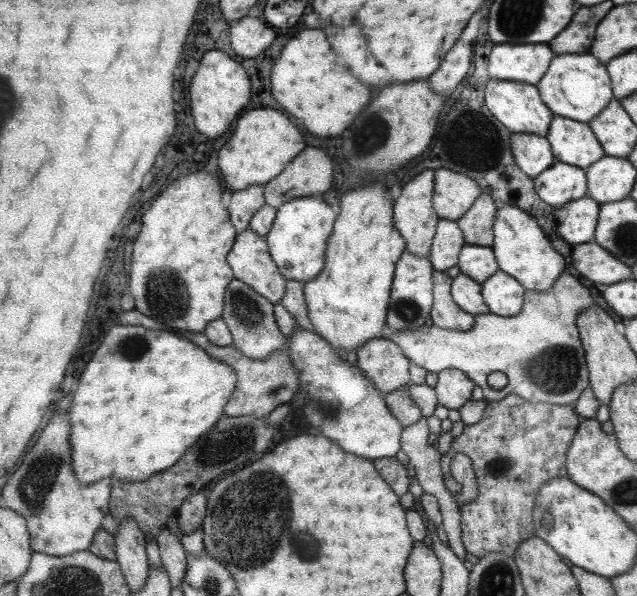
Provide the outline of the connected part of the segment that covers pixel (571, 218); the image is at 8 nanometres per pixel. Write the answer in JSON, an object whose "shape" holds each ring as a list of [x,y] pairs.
{"shape":[[[586,196],[561,207],[555,207],[556,230],[569,244],[586,244],[597,234],[597,216],[601,204]]]}

